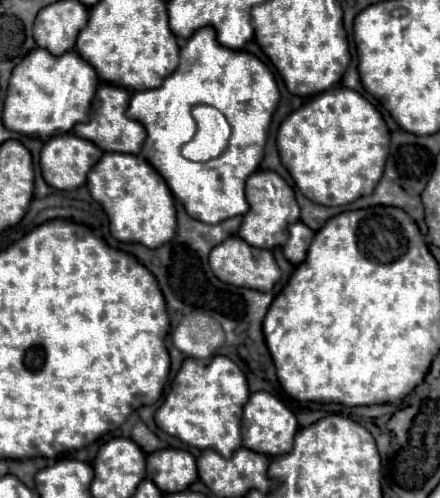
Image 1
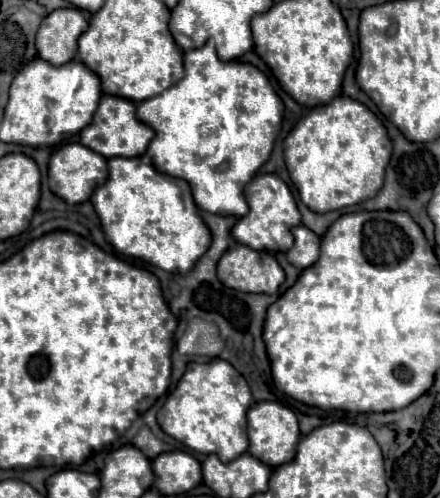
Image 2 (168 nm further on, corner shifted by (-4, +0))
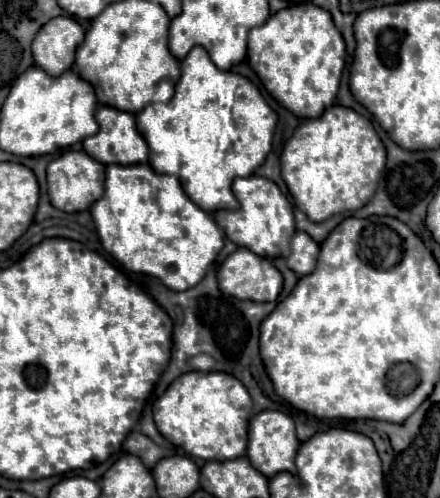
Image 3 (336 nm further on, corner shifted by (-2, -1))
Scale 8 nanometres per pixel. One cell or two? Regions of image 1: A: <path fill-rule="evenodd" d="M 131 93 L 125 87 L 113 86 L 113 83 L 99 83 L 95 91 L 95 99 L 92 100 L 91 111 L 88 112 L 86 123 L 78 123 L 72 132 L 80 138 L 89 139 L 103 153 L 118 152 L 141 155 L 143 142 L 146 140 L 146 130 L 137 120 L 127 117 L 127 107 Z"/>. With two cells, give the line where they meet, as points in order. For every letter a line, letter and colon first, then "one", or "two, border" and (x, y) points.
A: one

